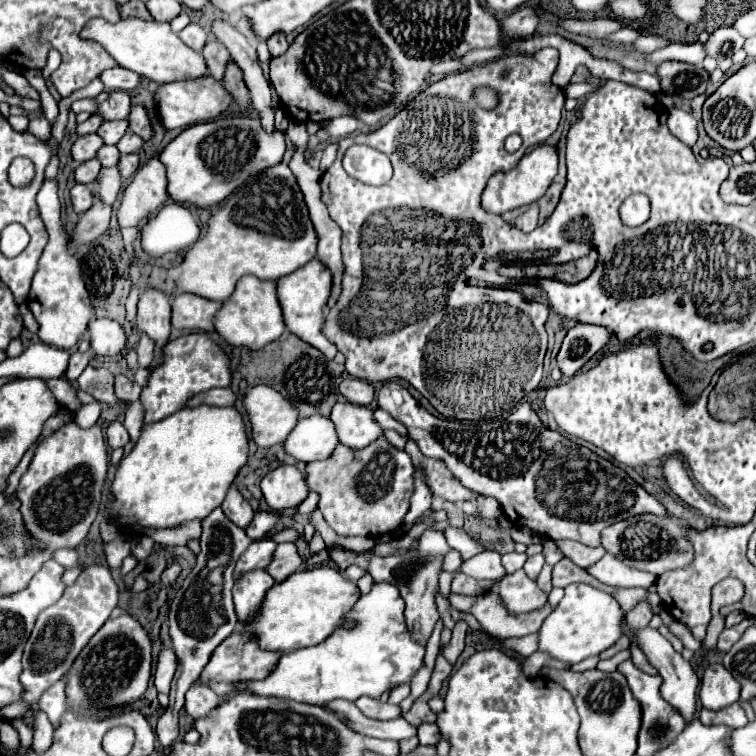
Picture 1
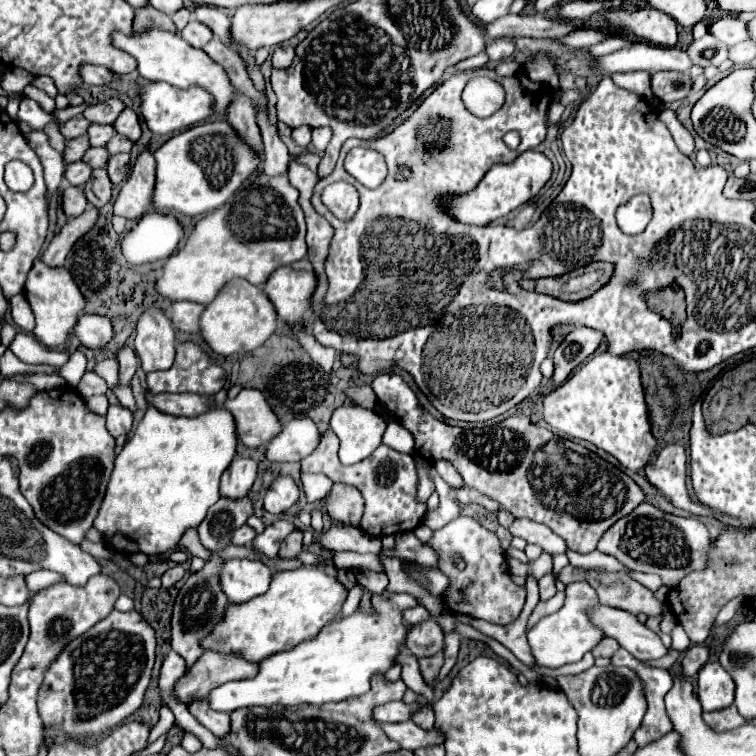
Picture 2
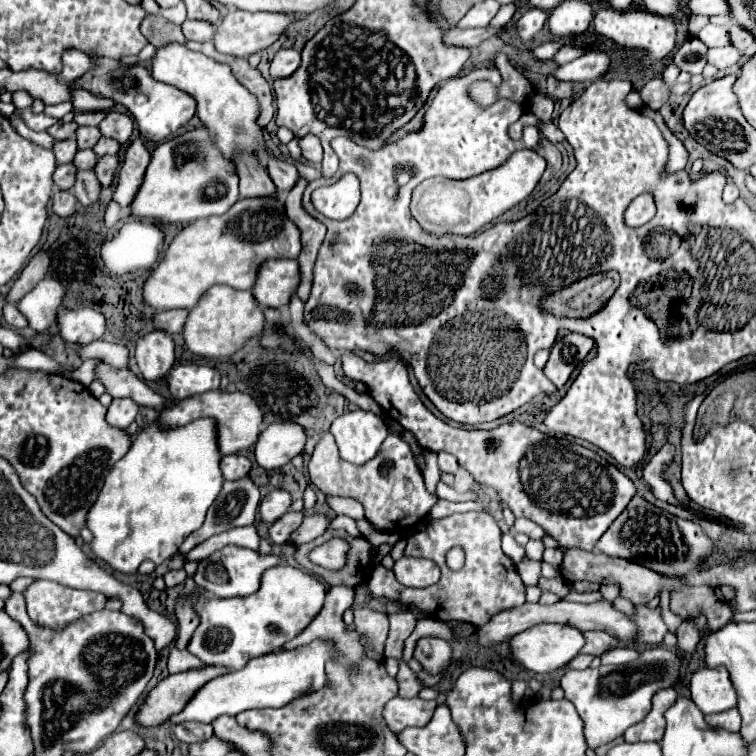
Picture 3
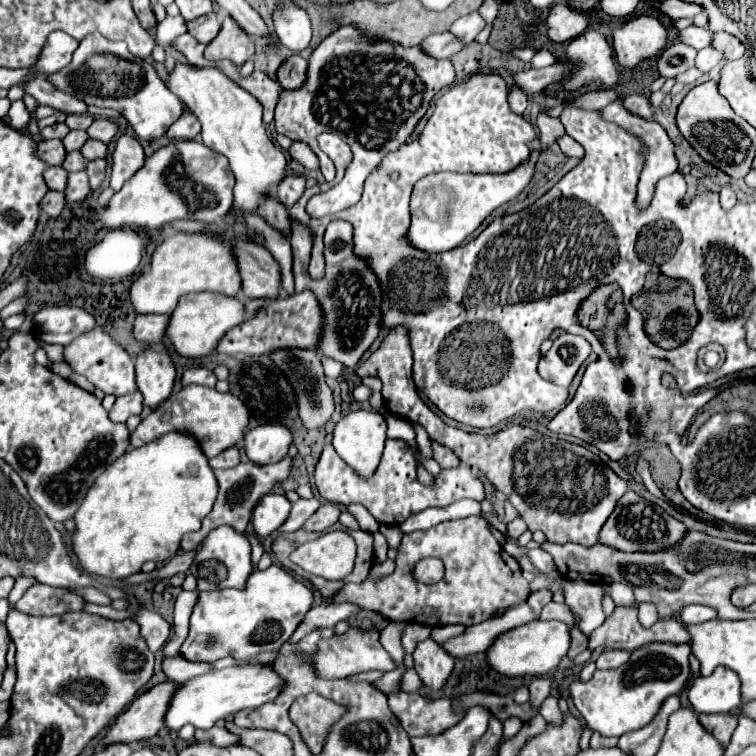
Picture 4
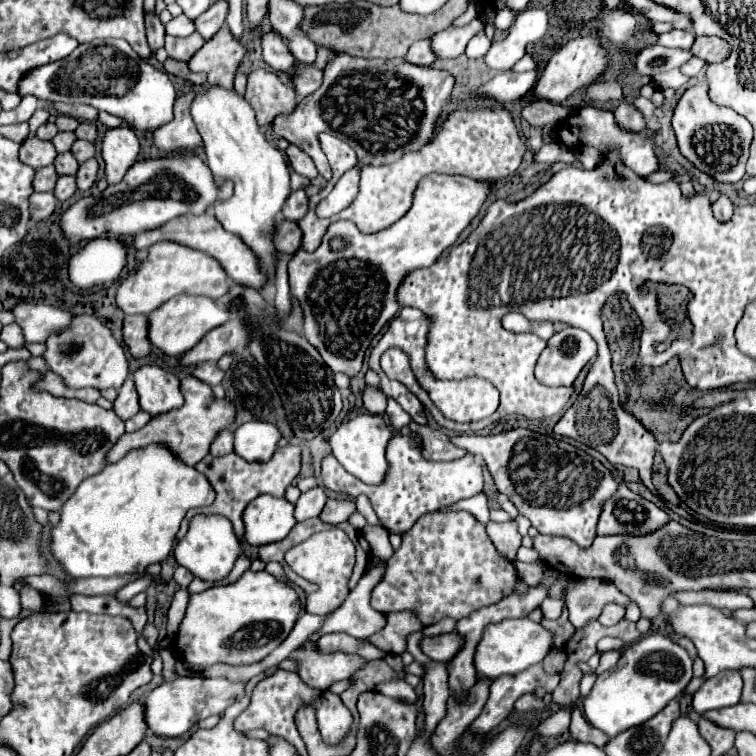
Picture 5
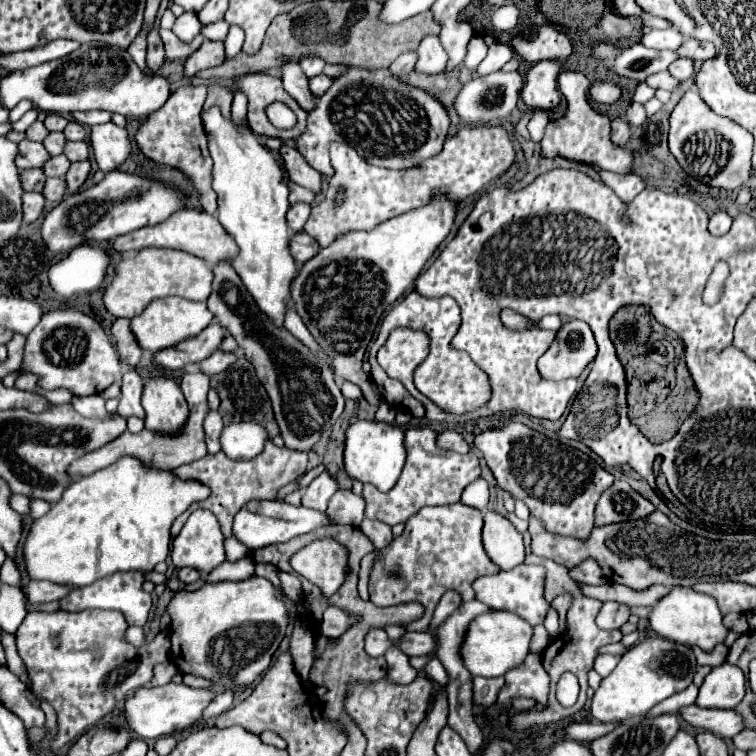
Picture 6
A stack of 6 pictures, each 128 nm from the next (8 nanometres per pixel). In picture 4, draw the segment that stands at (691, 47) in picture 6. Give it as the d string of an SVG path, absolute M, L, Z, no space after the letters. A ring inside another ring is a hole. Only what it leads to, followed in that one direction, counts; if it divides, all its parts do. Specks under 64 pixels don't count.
M716 32L710 46L720 50L724 54L724 60L736 60L744 54L744 46L740 44L740 40L736 40L732 34L726 32Z

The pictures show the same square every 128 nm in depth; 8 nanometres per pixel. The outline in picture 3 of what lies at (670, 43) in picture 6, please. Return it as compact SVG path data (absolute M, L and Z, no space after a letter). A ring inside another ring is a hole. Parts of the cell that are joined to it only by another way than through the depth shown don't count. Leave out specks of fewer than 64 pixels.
M706 24L706 26L696 34L696 38L698 38L698 40L702 40L708 48L730 44L726 26L716 26L716 24Z

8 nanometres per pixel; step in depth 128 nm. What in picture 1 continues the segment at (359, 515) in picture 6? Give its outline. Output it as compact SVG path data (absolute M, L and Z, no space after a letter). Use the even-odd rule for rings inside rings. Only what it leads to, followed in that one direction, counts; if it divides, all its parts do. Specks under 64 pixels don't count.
M288 542L288 544L278 544L274 558L272 558L272 564L266 570L268 570L268 574L274 576L276 582L282 582L292 572L296 572L300 566L302 566L302 558L296 550L296 544Z

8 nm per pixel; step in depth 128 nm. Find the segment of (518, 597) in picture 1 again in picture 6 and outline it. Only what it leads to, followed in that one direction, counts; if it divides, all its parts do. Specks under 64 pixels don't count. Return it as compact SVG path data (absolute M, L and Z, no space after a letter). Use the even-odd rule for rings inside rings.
M462 502L436 508L422 508L416 516L412 516L406 522L402 536L394 538L390 542L390 548L386 546L376 552L368 582L368 588L372 590L370 602L380 608L406 602L422 604L424 614L418 620L406 624L406 630L424 632L430 626L432 612L446 590L454 588L462 594L462 600L474 600L472 580L476 580L476 576L482 574L498 572L482 548L480 532L482 532L482 512L478 508L466 506ZM430 554L432 562L426 564L426 560L422 558L430 558ZM380 556L386 568L384 576L380 576Z

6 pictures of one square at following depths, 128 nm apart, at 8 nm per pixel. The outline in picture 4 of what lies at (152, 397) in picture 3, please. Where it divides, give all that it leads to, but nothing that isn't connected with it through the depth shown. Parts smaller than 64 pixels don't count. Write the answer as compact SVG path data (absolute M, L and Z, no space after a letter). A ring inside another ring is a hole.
M94 326L92 330L80 334L70 344L64 346L64 362L76 372L86 376L98 390L104 394L122 396L132 390L136 390L134 382L134 360L128 356L128 352L112 340L108 332L104 332L100 326Z

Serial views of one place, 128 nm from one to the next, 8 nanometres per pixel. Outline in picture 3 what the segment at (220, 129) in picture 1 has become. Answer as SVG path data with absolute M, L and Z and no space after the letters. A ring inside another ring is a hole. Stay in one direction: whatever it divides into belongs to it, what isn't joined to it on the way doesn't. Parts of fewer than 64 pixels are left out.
M202 126L154 148L140 190L130 204L130 216L150 218L158 224L190 224L198 218L224 214L238 198L236 168L230 160L224 160Z

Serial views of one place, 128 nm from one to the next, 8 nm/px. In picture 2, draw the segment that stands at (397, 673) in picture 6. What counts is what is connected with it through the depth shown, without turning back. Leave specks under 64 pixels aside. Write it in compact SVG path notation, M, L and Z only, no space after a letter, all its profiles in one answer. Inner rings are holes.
M386 702L382 706L376 706L374 718L378 722L406 722L420 710L420 704L404 704L404 702Z

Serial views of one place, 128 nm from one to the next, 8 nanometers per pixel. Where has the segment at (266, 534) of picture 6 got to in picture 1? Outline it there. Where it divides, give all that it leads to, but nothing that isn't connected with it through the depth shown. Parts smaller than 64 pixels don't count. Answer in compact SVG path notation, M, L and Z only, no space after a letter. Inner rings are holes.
M278 466L262 478L262 492L272 510L294 508L308 496L308 486L302 472L294 466Z

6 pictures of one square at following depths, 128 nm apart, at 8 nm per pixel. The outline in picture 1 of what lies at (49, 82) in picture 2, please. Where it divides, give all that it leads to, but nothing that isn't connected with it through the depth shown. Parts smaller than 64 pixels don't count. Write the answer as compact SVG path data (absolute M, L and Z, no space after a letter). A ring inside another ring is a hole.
M51 49L48 58L47 65L42 70L42 75L44 79L49 79L52 72L54 72L61 63L61 55L56 49Z

